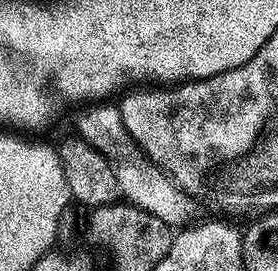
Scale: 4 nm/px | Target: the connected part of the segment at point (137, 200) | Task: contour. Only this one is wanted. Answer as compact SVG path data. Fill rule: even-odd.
M111 102L88 103L88 108L80 110L79 117L75 120L74 131L85 142L89 142L89 146L93 146L100 152L105 162L109 162L109 166L113 166L113 175L117 177L117 186L126 203L136 204L141 210L149 210L149 214L161 218L161 222L166 224L186 225L192 219L190 218L192 203L176 187L171 177L164 175L135 145L129 130L125 130L125 122L121 118L118 107L114 103L107 103Z

